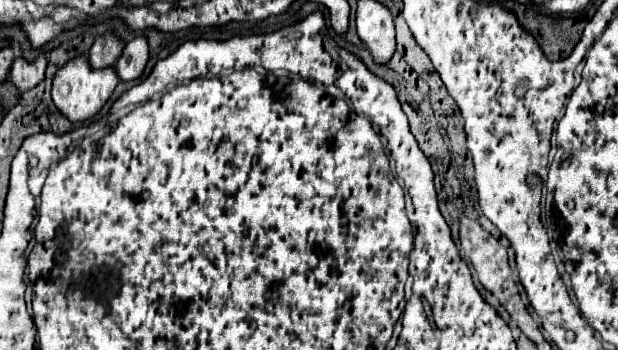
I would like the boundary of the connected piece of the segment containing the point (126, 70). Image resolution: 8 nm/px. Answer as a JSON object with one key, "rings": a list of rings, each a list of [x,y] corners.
{"rings":[[[139,35],[139,37],[131,39],[131,41],[125,45],[119,61],[115,63],[115,65],[117,65],[117,75],[119,75],[119,79],[123,79],[123,81],[133,81],[133,79],[141,77],[141,73],[143,73],[143,69],[145,69],[145,65],[147,65],[147,59],[149,59],[147,37]]]}

